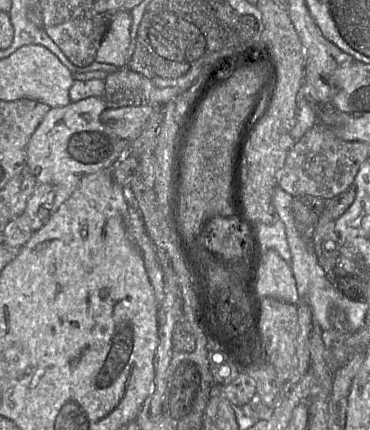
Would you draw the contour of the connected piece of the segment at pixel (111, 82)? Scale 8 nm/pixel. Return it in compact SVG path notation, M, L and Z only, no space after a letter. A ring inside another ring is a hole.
M119 68L118 71L109 73L104 82L103 98L107 108L150 104L152 82L129 68Z

